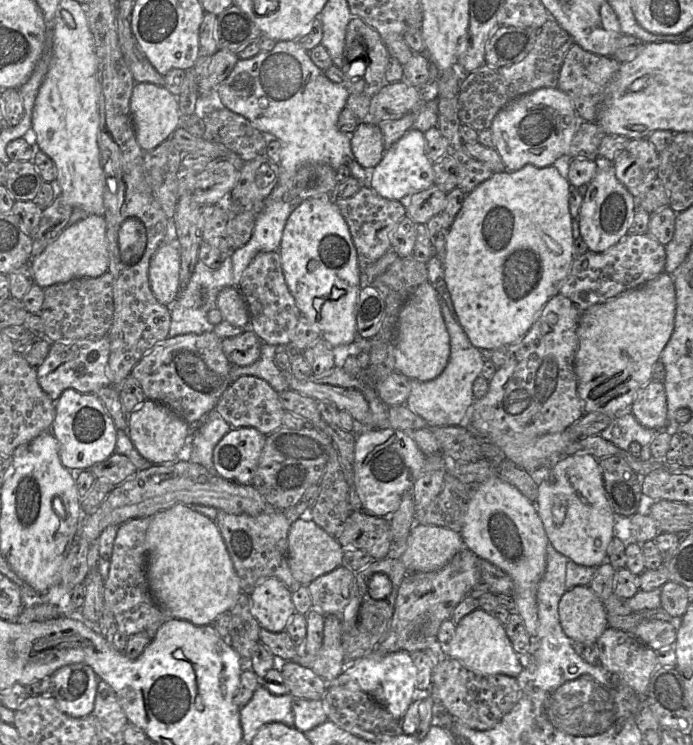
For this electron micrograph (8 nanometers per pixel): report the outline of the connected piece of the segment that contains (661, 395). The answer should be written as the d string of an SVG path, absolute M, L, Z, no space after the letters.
M651 379L639 389L629 411L642 426L665 430L668 426L668 417L664 383Z

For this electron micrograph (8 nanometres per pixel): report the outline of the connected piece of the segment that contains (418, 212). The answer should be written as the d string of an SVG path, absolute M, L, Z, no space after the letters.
M436 185L413 194L405 201L406 216L416 225L425 225L433 216L442 213L446 205L446 196L447 193Z

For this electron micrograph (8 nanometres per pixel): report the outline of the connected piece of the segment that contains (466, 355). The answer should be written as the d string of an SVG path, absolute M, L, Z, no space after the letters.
M455 316L446 325L450 337L450 357L443 372L433 380L417 381L410 379L410 394L406 406L422 417L429 427L463 426L469 428L466 422L475 401L473 384L484 365L481 351L474 347Z

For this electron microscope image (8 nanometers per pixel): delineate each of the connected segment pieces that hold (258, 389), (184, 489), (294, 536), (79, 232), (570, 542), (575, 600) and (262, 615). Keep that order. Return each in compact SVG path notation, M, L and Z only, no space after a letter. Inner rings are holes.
M242 375L228 386L219 399L215 411L232 428L253 427L264 435L269 435L282 427L285 412L278 392L266 380L250 375Z
M176 460L138 470L133 476L115 486L92 514L83 515L80 537L91 542L98 539L109 525L120 525L134 518L152 517L177 503L202 504L231 514L259 515L279 510L268 503L254 485L243 485L225 479L214 470L190 460Z
M299 517L290 524L288 533L288 562L293 577L301 584L308 585L321 575L343 565L345 550L330 534L326 533L312 519Z
M87 215L66 227L46 249L29 262L34 281L42 288L76 278L97 278L108 271L109 256L104 216Z
M590 454L562 458L540 484L535 507L545 533L554 549L582 566L600 566L607 559L611 542L614 512L607 499L599 459Z
M588 586L566 590L560 599L559 619L564 633L584 645L596 644L608 628L608 613L597 595Z
M275 577L260 579L250 596L250 611L261 628L271 632L285 630L296 613L292 592Z

